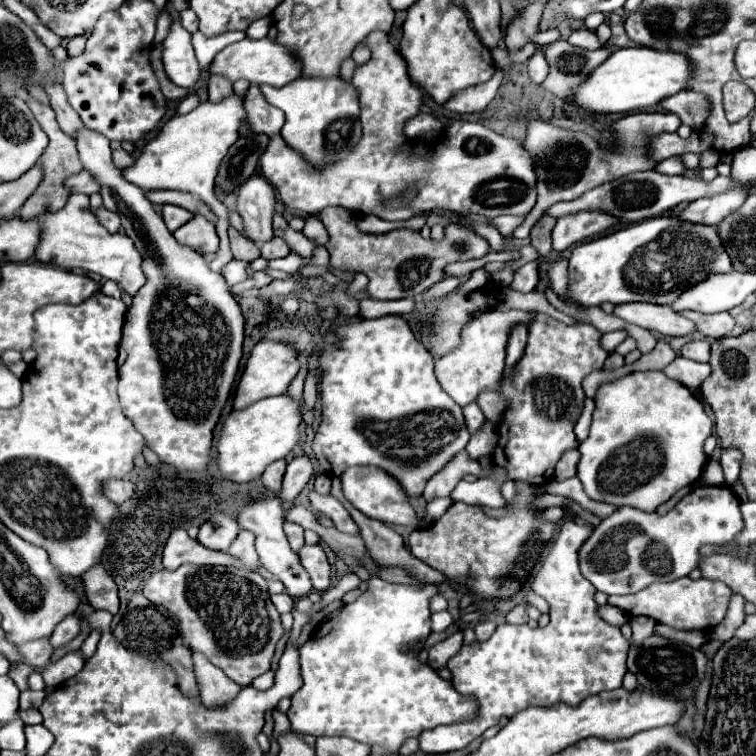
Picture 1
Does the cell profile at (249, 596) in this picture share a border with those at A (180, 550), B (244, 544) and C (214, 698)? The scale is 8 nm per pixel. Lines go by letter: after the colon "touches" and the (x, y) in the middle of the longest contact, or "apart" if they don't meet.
A: touches (198, 565)
B: touches (246, 567)
C: touches (217, 667)

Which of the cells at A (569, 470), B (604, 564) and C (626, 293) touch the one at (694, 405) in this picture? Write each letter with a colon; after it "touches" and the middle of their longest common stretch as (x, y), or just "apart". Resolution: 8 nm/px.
A: touches (579, 460)
B: touches (637, 508)
C: apart

